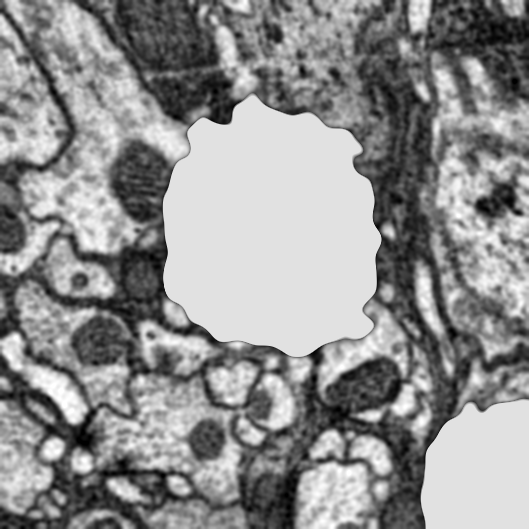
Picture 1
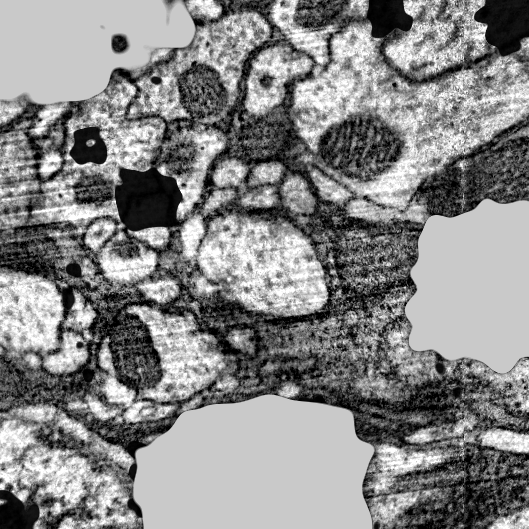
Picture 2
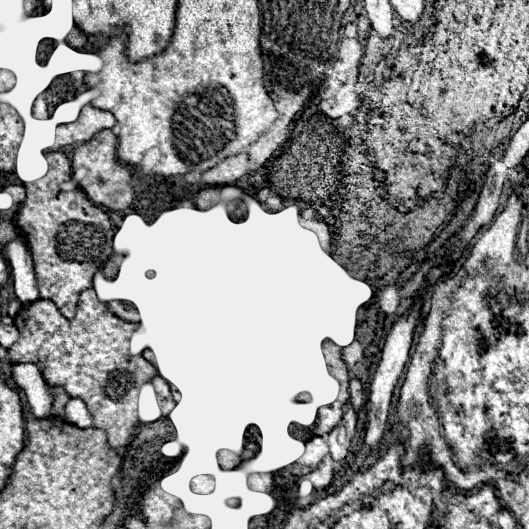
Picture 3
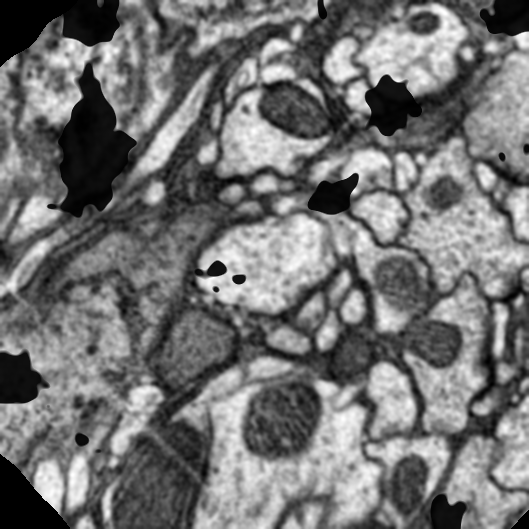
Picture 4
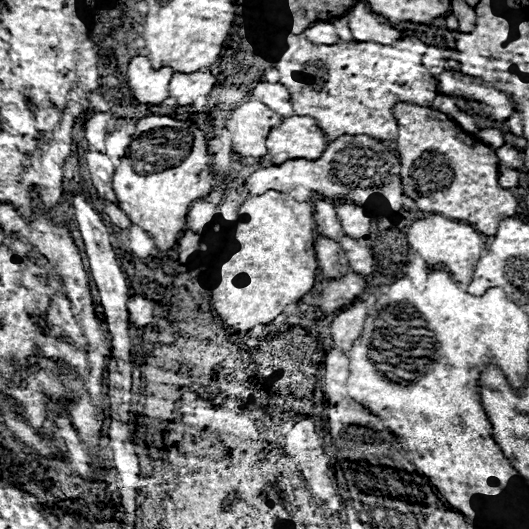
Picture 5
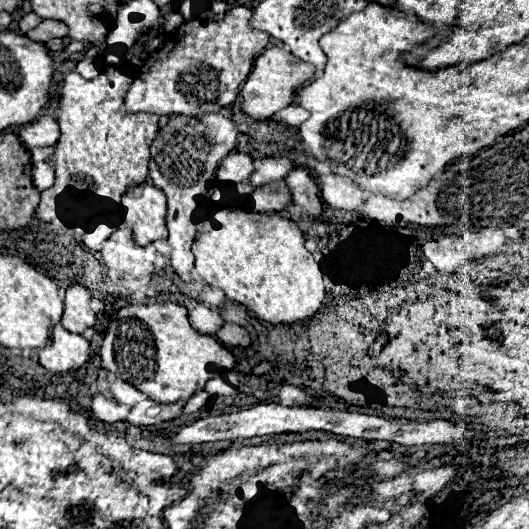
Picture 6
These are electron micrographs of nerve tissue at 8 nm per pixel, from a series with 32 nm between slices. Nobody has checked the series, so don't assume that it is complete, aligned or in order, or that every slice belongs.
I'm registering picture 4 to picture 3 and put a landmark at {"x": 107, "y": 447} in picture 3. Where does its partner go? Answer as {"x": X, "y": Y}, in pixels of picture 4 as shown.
{"x": 470, "y": 138}

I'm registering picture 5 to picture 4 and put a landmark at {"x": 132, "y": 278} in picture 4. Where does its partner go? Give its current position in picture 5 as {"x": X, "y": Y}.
{"x": 196, "y": 379}

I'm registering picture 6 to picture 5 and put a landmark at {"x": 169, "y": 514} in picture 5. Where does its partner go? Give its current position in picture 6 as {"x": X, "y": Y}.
{"x": 497, "y": 397}

